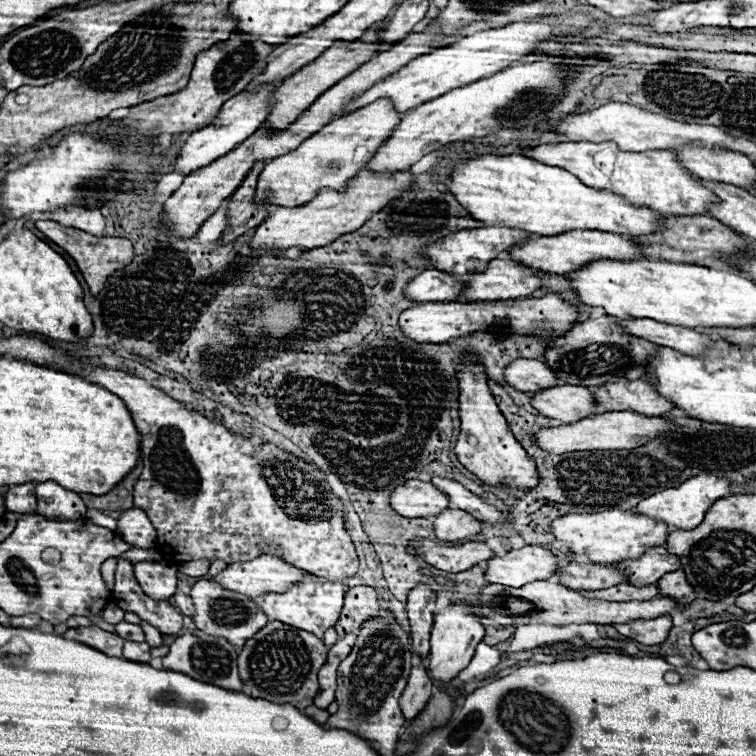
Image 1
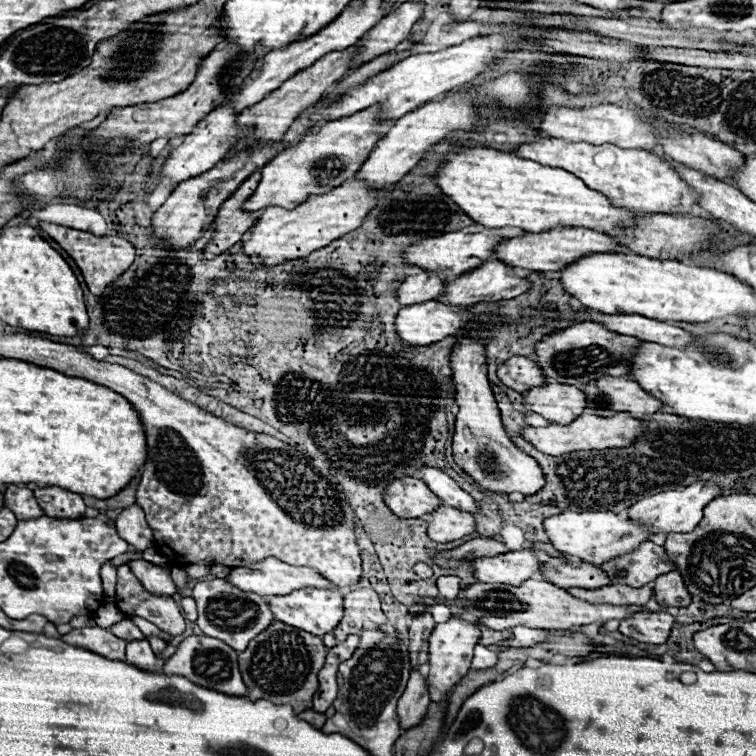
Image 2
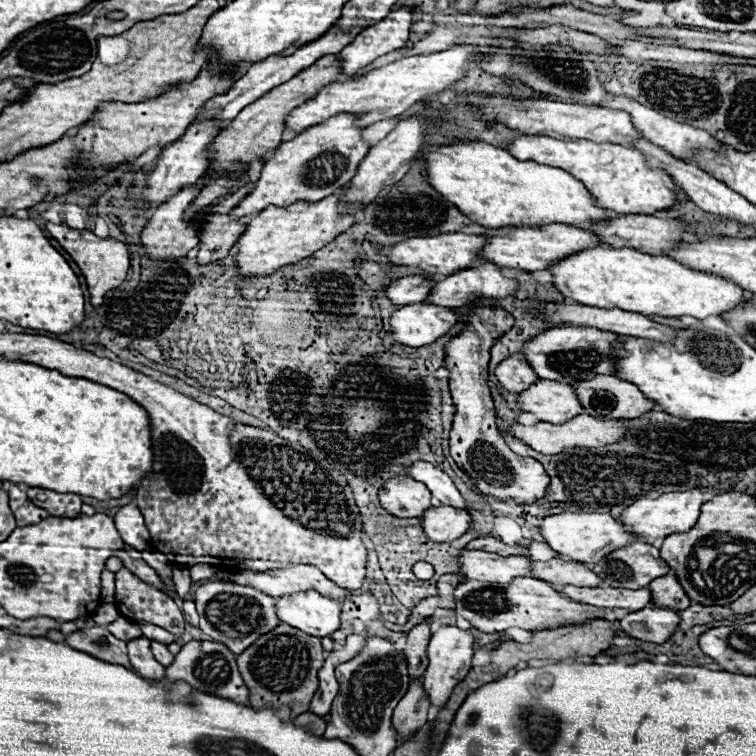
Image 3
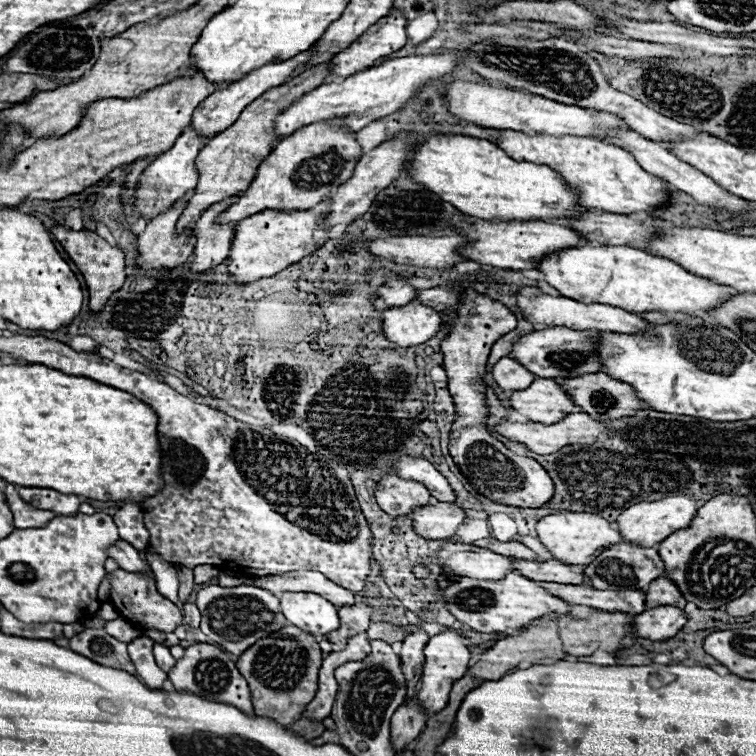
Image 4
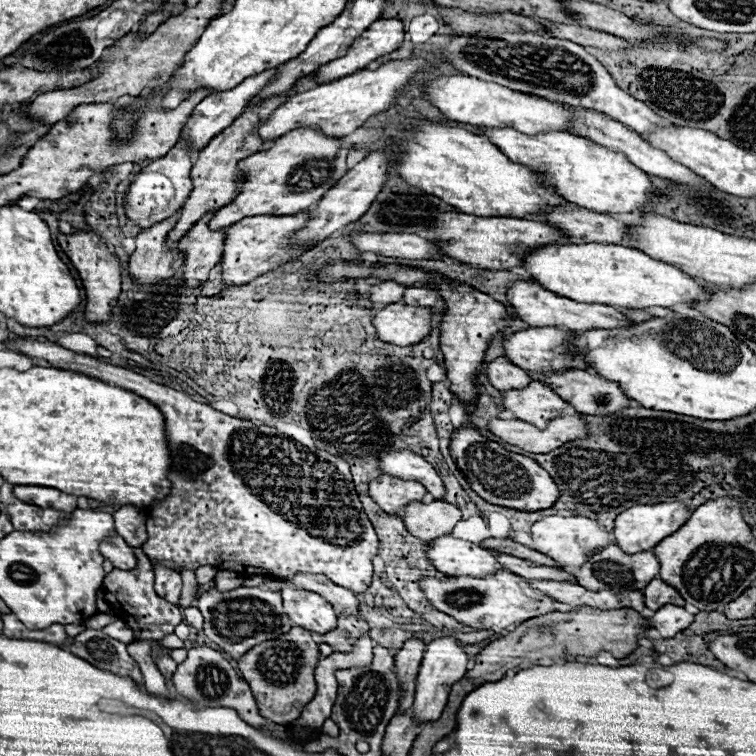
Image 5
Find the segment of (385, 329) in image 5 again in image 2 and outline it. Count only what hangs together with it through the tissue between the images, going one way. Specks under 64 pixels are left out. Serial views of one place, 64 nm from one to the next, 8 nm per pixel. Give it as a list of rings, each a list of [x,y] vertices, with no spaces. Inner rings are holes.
[[[424,302],[402,308],[396,316],[396,330],[404,342],[412,346],[428,346],[470,328],[474,320],[476,314],[468,308]]]

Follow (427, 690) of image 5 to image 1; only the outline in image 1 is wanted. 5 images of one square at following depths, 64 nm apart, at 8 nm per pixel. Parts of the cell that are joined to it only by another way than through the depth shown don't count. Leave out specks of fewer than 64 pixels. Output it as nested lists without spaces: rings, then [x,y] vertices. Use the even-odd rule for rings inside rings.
[[[458,600],[454,604],[448,604],[442,612],[434,614],[434,624],[432,624],[432,636],[430,636],[430,676],[434,680],[450,682],[458,672],[462,672],[476,650],[476,644],[482,642],[484,638],[484,626],[480,624],[478,616],[472,612],[472,604],[466,600]]]

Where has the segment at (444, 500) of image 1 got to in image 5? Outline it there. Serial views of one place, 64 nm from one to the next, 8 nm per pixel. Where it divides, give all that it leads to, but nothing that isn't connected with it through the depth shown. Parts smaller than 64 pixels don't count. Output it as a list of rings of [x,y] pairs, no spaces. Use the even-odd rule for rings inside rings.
[[[378,476],[370,482],[370,496],[388,514],[398,514],[410,502],[422,502],[426,488],[412,480],[400,480],[394,476]]]

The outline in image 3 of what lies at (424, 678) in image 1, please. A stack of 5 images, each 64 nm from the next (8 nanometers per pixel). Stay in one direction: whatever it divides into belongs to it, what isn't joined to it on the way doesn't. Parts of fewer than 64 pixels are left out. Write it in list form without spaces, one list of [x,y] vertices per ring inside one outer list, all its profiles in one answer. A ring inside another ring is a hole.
[[[412,680],[408,692],[394,708],[392,724],[398,732],[398,742],[404,742],[414,730],[420,730],[426,724],[426,712],[430,708],[430,700],[420,684],[420,680]]]

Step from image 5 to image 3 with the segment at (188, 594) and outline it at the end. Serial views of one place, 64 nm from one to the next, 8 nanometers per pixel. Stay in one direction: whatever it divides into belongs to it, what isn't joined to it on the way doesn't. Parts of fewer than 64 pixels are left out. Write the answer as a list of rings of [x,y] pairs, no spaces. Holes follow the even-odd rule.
[[[174,568],[172,580],[174,580],[174,586],[176,586],[176,594],[178,594],[180,598],[184,598],[186,592],[190,590],[190,584],[192,584],[188,568]]]

